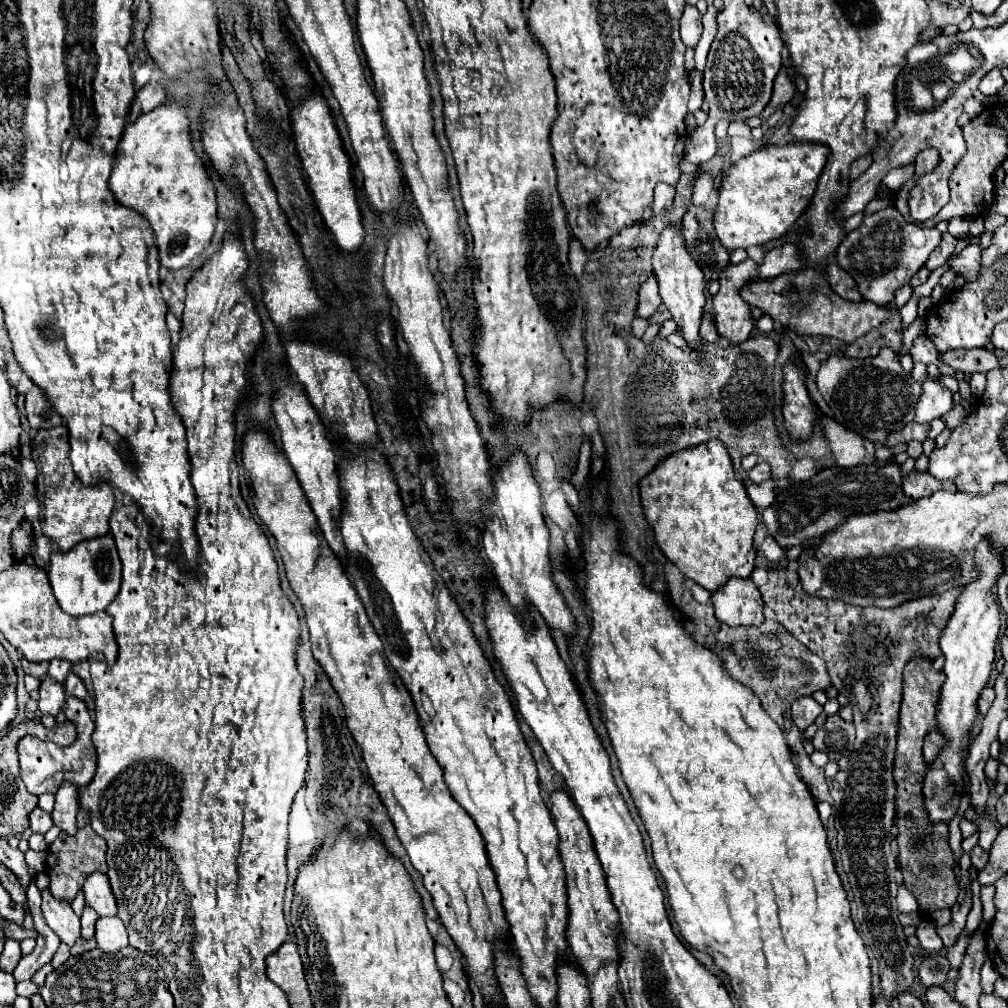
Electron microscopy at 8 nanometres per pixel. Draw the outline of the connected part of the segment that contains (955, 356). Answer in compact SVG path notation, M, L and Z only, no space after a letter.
M973 348L973 350L947 350L939 354L939 362L951 366L957 372L973 374L973 372L989 372L993 368L999 368L999 360L993 352L985 348Z

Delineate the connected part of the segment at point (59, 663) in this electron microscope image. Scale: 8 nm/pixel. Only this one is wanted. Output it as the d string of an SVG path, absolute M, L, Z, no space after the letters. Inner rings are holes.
M55 658L55 660L49 662L49 676L53 676L55 680L65 682L69 670L71 670L71 662L67 662L67 660L59 660L59 658Z

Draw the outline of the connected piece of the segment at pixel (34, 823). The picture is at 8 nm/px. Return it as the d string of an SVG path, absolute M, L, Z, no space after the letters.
M35 808L35 810L31 812L29 820L31 820L31 830L33 830L33 832L45 834L45 832L53 826L51 812L45 812L45 810L41 810L41 808Z

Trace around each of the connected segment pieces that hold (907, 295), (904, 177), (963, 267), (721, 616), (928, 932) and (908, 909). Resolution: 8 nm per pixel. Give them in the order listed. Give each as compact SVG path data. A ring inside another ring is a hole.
M904 285L895 292L893 302L898 308L903 307L913 295L913 288L910 285Z
M915 164L897 166L897 168L893 168L893 170L883 178L883 184L885 184L889 190L897 192L909 178L913 178L913 174L915 174Z
M971 244L961 252L961 256L951 258L949 268L959 270L965 276L965 280L975 280L979 276L979 270L981 270L981 248L979 248L979 244Z
M729 578L725 586L711 594L717 620L727 626L763 624L763 598L751 578Z
M921 924L917 928L917 938L919 938L921 946L929 952L939 952L943 948L943 942L941 942L941 938L939 938L933 924Z
M899 886L897 904L899 904L899 912L901 912L901 914L911 914L911 912L917 912L917 908L919 908L915 896L913 896L905 886Z

